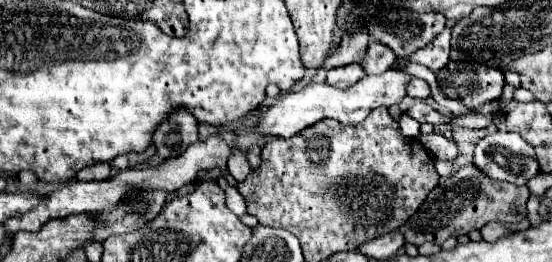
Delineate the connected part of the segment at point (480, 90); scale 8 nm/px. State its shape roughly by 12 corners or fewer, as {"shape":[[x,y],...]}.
{"shape":[[486,64],[436,72],[446,98],[480,108],[502,96],[504,74]]}

